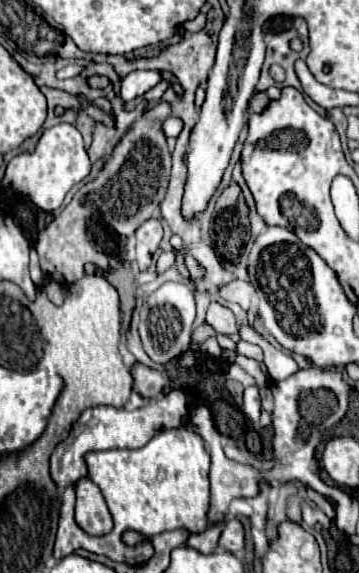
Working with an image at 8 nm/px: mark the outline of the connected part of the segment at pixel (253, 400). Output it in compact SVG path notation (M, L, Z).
M255 385L245 387L245 393L243 393L243 413L245 413L251 421L257 421L257 419L259 419L259 411L261 411L259 389L257 389Z

